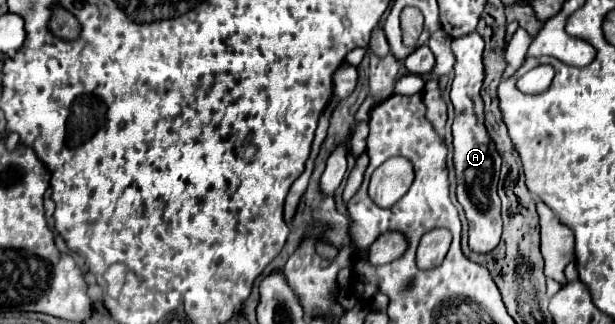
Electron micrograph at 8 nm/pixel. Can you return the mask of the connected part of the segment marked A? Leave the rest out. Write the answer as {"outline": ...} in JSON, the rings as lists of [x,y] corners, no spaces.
{"outline":[[[471,33],[451,43],[455,57],[455,79],[451,83],[451,103],[455,107],[453,121],[453,163],[457,171],[457,201],[461,203],[469,221],[469,247],[477,253],[489,253],[501,239],[501,201],[497,197],[497,181],[501,171],[501,157],[485,127],[485,109],[481,99],[481,87],[485,79],[483,67],[485,43],[481,35]]]}

